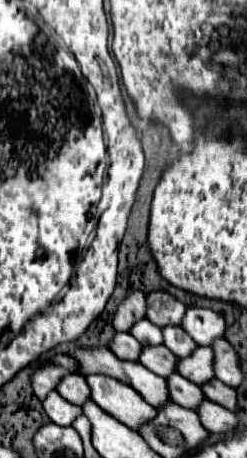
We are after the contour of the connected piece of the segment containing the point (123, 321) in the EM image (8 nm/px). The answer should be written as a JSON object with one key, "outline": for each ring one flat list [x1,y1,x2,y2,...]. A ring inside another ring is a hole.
{"outline":[[132,290,116,308,114,316,112,316,112,324,114,330,118,332,128,332,128,328,132,328,132,324,140,318,144,318,144,292,140,290]]}

